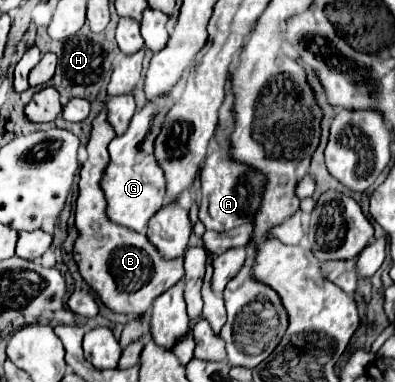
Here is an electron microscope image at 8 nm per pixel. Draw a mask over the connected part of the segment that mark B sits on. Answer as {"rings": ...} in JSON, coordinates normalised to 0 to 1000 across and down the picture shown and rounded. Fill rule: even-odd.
{"rings":[[[268,270],[263,285],[233,317],[233,353],[218,380],[223,421],[203,442],[203,505],[192,521],[192,599],[197,626],[187,636],[187,683],[203,704],[208,730],[233,751],[233,762],[253,777],[253,788],[289,819],[314,825],[370,825],[385,804],[390,783],[425,762],[441,741],[466,725],[461,678],[420,683],[400,668],[400,657],[380,641],[370,615],[324,605],[309,589],[273,579],[268,568],[268,526],[263,505],[248,490],[258,453],[273,432],[273,374],[294,359],[278,322],[268,322]],[[349,741],[365,741],[349,751]]]}

